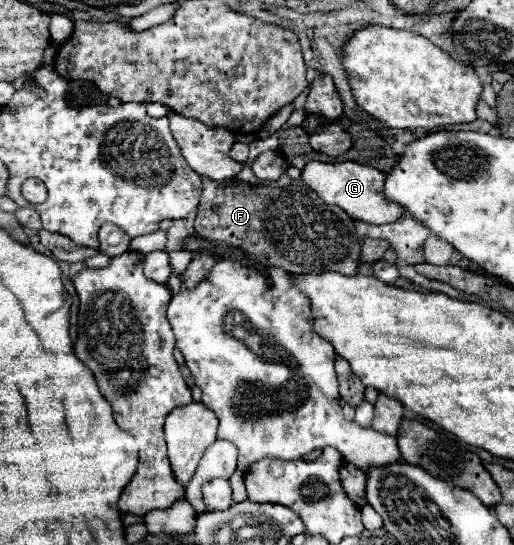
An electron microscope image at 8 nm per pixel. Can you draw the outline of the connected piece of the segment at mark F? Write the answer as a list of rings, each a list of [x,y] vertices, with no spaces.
[[[203,178],[201,204],[197,208],[195,232],[213,242],[227,242],[251,256],[255,262],[285,268],[291,274],[341,272],[355,276],[359,266],[359,238],[351,216],[331,206],[301,180],[285,188],[251,186],[247,182],[213,182]]]

